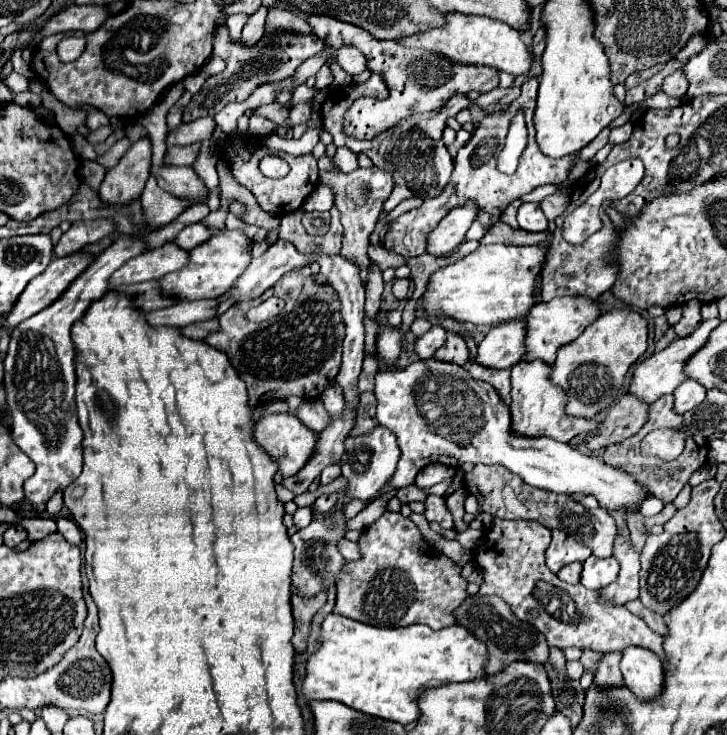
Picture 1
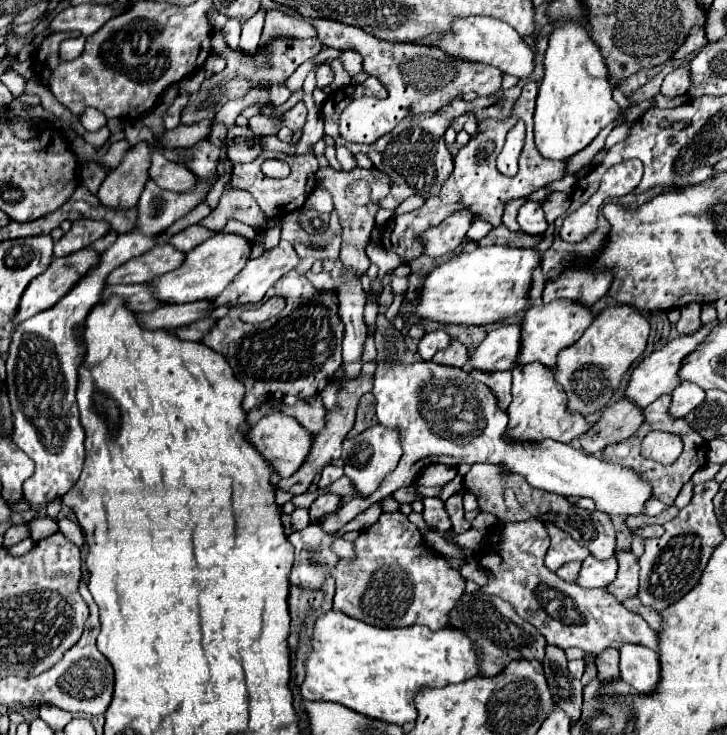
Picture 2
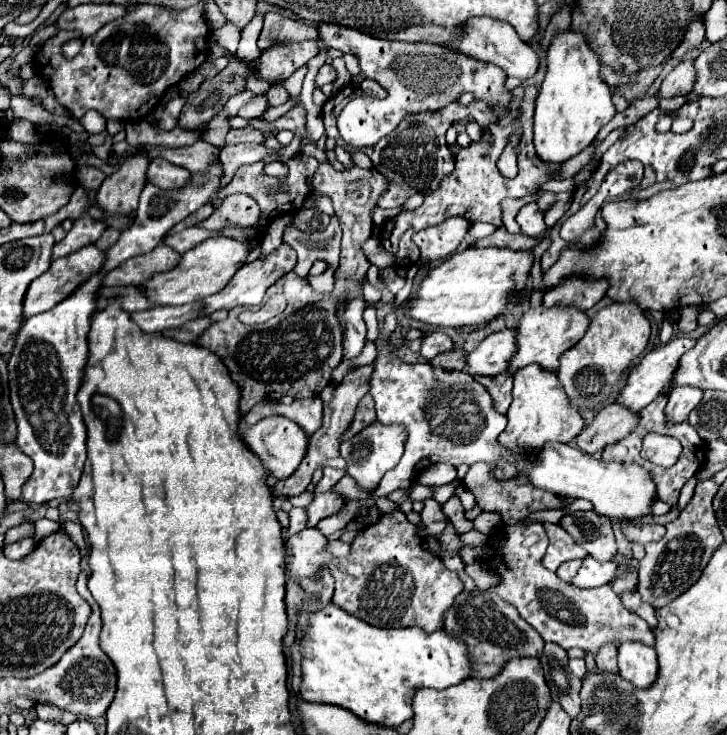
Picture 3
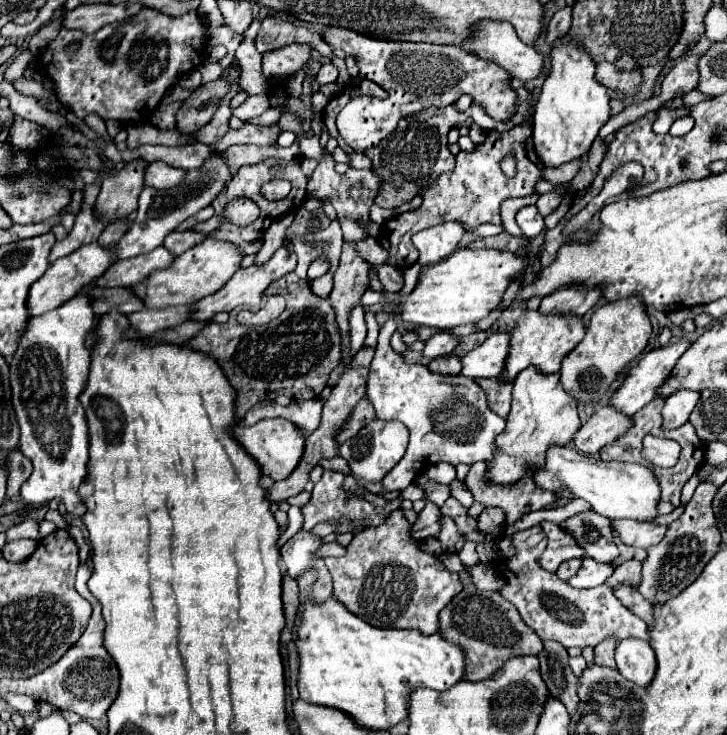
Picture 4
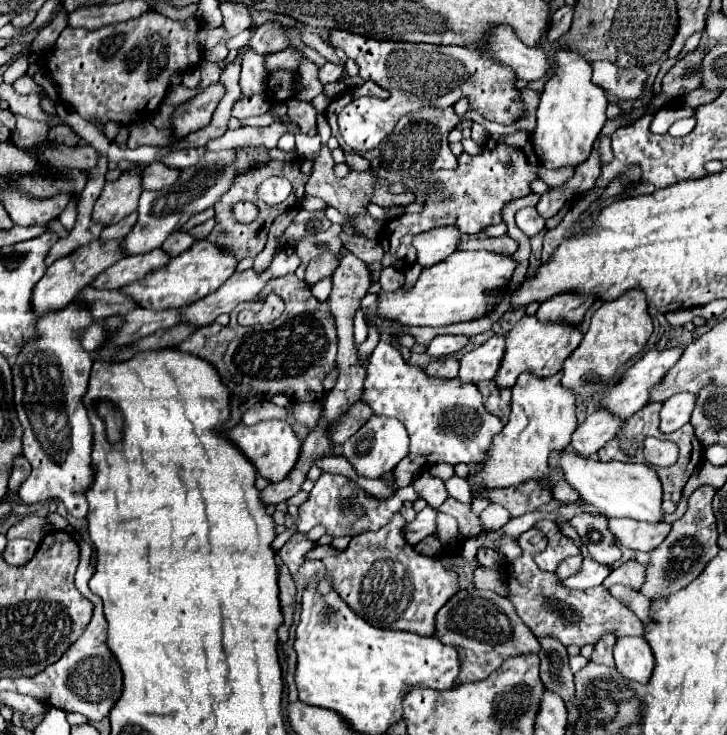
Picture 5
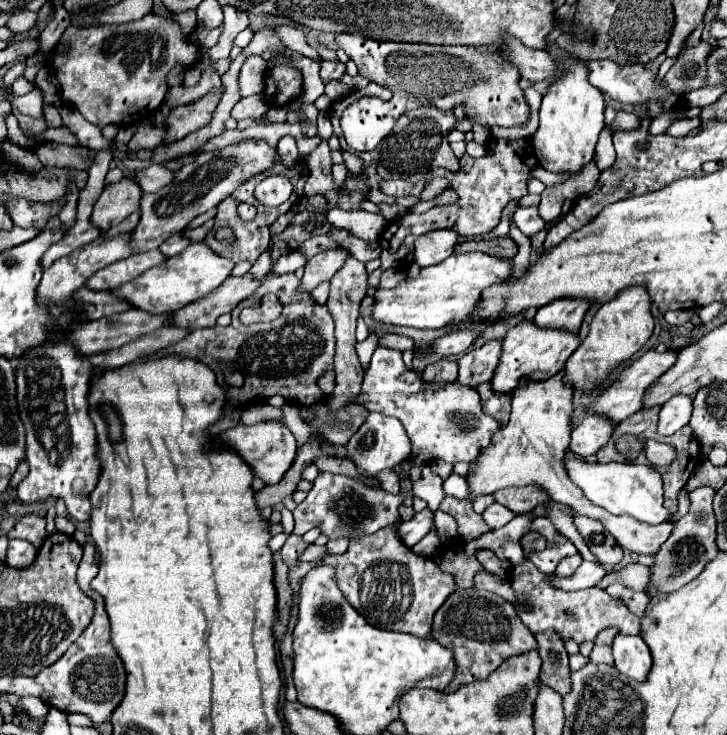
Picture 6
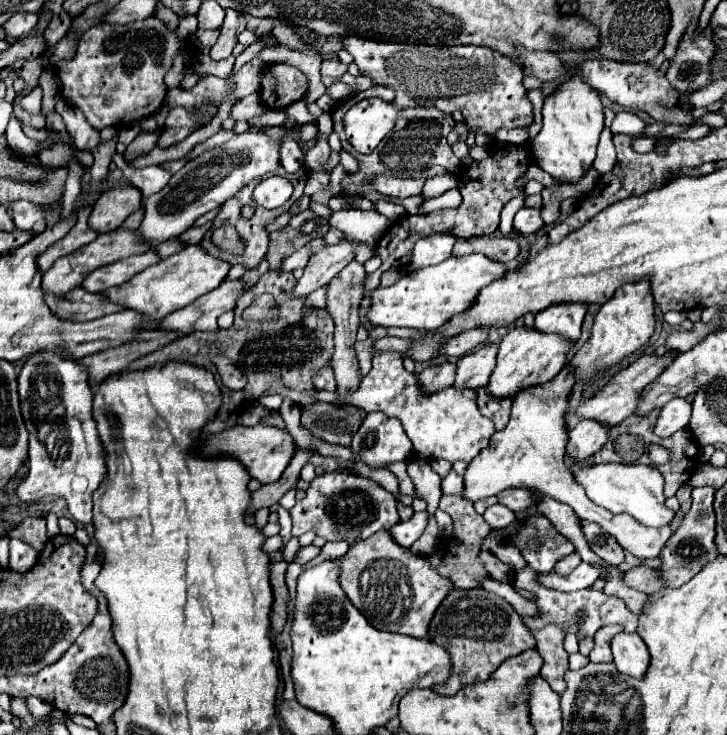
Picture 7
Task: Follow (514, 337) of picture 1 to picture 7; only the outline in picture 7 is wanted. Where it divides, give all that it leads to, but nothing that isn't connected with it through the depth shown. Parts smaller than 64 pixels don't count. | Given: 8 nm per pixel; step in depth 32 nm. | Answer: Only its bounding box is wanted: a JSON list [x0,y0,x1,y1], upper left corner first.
[456,344,498,388]

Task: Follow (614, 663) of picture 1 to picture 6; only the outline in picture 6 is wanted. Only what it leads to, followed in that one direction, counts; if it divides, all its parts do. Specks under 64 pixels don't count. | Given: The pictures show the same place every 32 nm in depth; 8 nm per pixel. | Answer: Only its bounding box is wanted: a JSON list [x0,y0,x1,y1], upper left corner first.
[590,628,618,666]

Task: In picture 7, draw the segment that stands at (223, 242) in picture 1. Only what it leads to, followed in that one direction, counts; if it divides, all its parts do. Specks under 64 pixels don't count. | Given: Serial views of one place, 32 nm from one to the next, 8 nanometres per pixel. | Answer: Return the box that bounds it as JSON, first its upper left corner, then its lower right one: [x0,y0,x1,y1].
[102,244,232,320]

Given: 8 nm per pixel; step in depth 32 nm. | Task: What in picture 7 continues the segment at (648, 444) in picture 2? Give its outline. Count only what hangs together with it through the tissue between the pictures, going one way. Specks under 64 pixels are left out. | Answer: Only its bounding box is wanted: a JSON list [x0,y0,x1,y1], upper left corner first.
[648,444,670,466]

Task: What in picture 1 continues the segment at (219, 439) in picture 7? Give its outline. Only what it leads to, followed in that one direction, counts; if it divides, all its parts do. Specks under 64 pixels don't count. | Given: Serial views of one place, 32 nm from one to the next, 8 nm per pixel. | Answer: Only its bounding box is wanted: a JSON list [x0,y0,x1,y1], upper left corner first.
[256,414,318,476]

